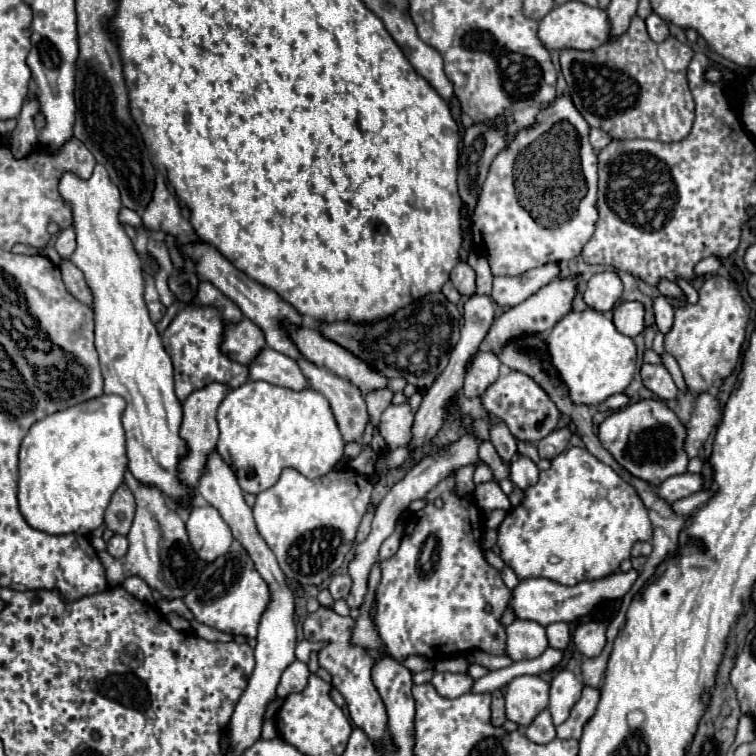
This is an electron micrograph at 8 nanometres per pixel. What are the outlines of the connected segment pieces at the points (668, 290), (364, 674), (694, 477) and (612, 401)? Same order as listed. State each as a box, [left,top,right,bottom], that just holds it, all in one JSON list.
[[657,280,685,300],[303,606,387,742],[657,474,703,502],[597,394,629,412]]

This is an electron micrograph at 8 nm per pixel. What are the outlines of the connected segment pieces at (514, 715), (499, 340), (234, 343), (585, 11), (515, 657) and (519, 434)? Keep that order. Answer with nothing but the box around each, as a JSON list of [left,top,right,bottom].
[[505,676,549,726],[479,276,577,354],[221,318,265,364],[539,2,609,50],[505,618,549,662],[481,370,561,442]]

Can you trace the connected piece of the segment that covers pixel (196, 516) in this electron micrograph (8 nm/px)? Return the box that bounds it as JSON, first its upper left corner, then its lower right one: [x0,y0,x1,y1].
[187,506,233,562]

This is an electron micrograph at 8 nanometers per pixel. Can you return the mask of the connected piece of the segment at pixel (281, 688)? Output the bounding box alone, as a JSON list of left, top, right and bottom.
[277,660,309,698]

